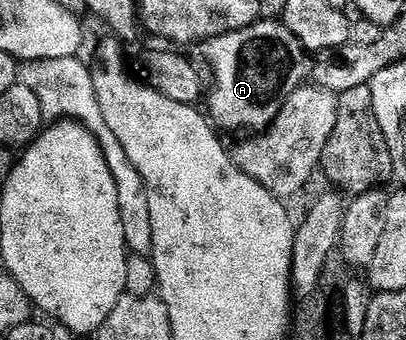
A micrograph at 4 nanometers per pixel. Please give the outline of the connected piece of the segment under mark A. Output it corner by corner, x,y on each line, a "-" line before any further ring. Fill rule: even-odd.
245,25
243,29
232,29
224,33
219,33
215,37
211,37
208,41
201,46
202,53
206,56
206,61
210,64
210,69
214,72
214,82
209,82
208,93
210,89
210,113
208,117
211,122
219,130
222,129
250,129
246,131
262,131
265,130
271,122
276,119
278,112
284,107
284,103
288,98
301,89
303,81
266,81
266,77
272,77
272,75
266,75
266,69
256,69
256,55
260,61
266,63
268,59
268,47
270,47
270,37
266,39
260,39
258,45
256,45
256,37
250,37
250,31
248,31
248,25
-
246,32
246,39
242,41
242,45
238,43
238,37
244,35

